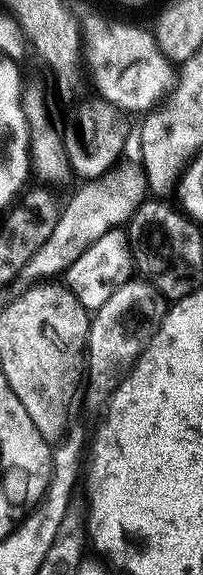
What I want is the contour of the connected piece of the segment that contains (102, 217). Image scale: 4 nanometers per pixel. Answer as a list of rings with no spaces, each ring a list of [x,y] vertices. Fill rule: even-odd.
[[[119,161],[106,174],[81,183],[82,186],[70,199],[65,199],[61,207],[56,228],[52,228],[52,236],[44,240],[44,245],[28,260],[23,268],[21,277],[26,280],[54,280],[65,275],[72,260],[80,257],[104,232],[125,227],[142,205],[148,194],[146,175],[139,163]],[[58,274],[58,275],[57,275]]]

